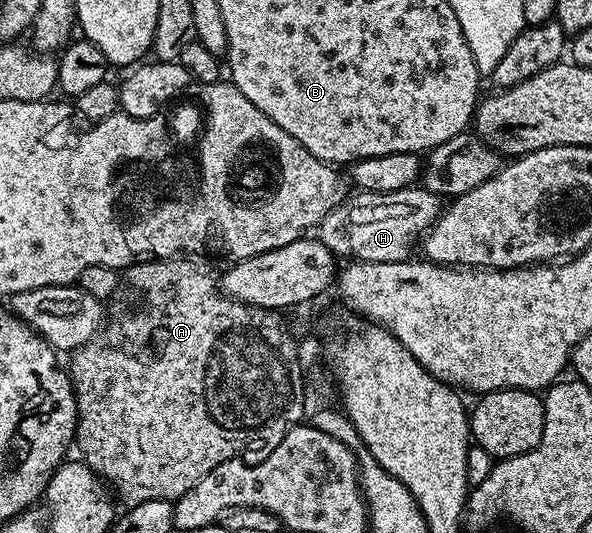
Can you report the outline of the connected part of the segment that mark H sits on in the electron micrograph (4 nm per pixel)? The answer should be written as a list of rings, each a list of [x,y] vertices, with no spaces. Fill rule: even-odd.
[[[413,185],[402,190],[383,191],[382,194],[358,191],[346,196],[324,217],[316,229],[316,235],[335,256],[342,259],[346,257],[345,259],[361,263],[402,263],[411,256],[410,249],[416,237],[418,239],[435,223],[440,212],[438,203],[440,203],[440,197],[420,185]]]

